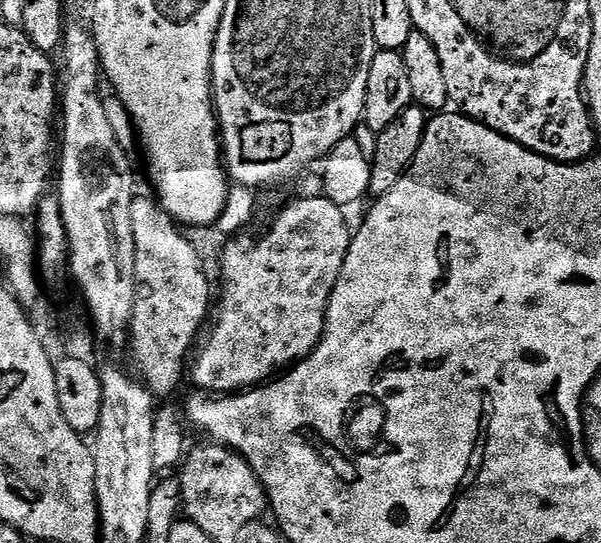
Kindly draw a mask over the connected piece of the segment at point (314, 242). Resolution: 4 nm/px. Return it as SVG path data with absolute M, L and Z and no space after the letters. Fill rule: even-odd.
M324 195L318 197L306 197L303 201L294 201L278 218L274 221L274 226L259 239L255 245L234 245L222 257L222 273L226 276L226 294L222 297L222 307L224 309L222 318L214 325L214 330L210 333L210 338L206 341L206 346L200 349L197 357L202 361L202 365L282 365L285 370L298 364L299 361L306 360L314 348L320 343L322 332L326 326L326 312L332 291L340 279L340 271L344 267L344 259L348 255L348 247L352 236L352 225L346 222L343 206L332 203Z

